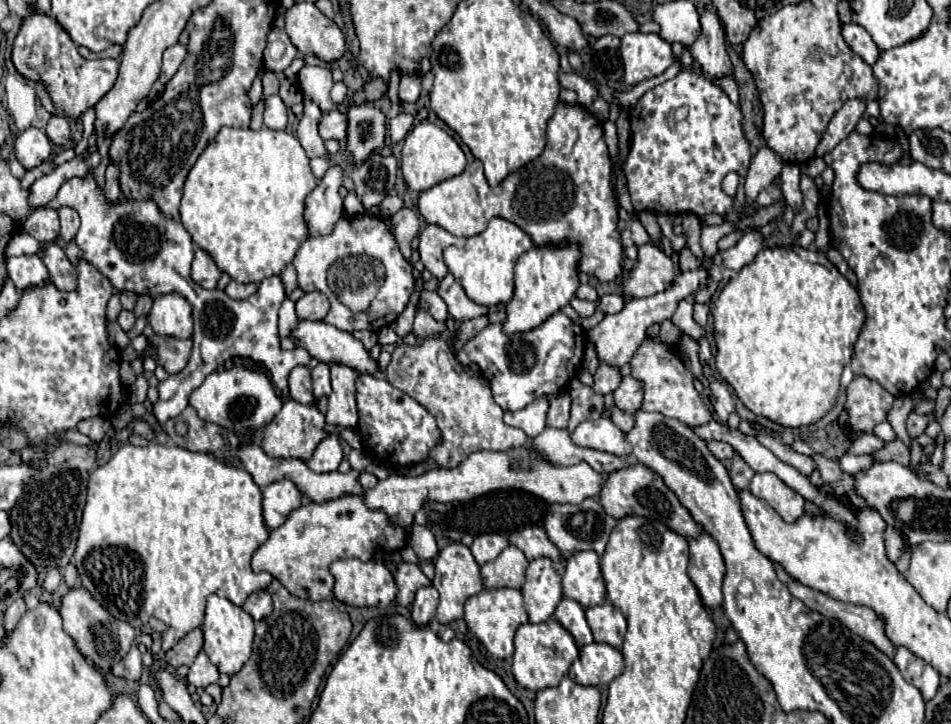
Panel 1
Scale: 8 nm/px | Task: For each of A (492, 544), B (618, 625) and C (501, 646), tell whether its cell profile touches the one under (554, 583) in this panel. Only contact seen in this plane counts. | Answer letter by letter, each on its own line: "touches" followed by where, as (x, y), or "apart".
A: apart
B: apart
C: touches (524, 604)

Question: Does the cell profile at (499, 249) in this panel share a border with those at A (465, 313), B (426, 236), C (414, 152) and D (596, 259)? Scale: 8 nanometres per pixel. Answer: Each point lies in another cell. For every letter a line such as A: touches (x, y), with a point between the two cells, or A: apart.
A: touches (469, 297)
B: touches (445, 249)
C: apart
D: touches (512, 223)

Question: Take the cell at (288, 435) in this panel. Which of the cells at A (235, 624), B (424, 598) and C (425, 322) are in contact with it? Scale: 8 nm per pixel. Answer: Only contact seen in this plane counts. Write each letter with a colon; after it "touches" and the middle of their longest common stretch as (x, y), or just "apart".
A: apart
B: apart
C: apart

